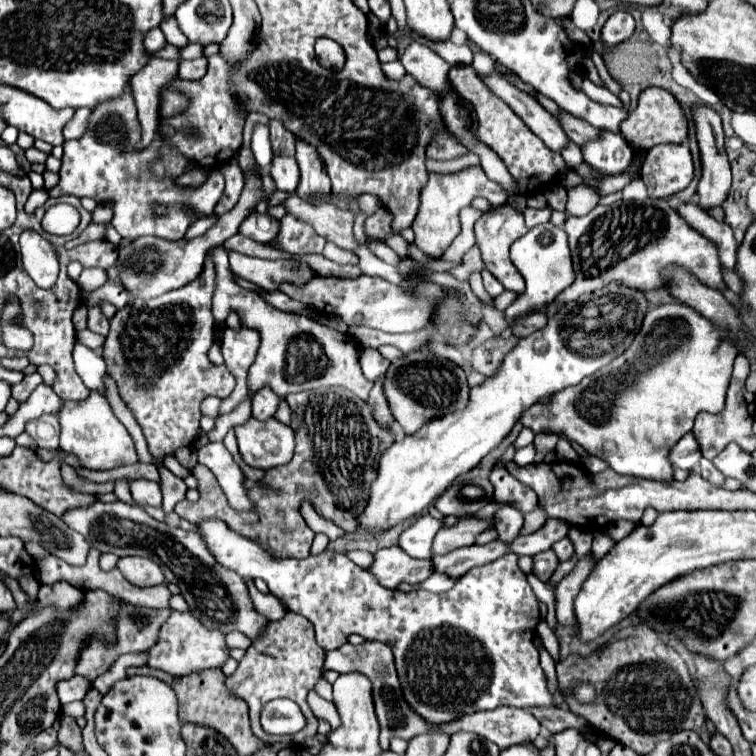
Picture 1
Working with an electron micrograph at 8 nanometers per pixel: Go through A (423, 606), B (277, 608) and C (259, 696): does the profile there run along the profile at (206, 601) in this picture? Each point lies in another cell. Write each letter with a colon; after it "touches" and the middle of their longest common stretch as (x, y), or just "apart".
A: touches (218, 560)
B: touches (253, 604)
C: touches (263, 633)

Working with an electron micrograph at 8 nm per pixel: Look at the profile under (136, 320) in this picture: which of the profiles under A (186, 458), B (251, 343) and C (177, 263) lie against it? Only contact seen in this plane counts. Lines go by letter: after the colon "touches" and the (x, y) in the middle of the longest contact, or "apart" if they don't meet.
A: touches (182, 447)
B: touches (234, 379)
C: touches (181, 285)

